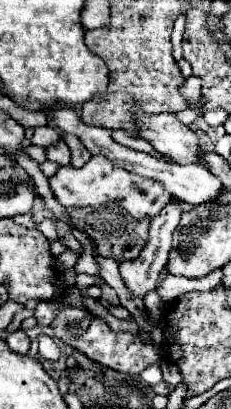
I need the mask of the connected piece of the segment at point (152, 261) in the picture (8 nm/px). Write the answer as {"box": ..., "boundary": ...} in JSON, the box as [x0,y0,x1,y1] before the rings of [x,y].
{"box":[119,204,183,296],"boundary":[[[175,204],[163,208],[163,212],[155,220],[151,220],[147,246],[141,250],[141,254],[135,260],[119,264],[121,278],[125,280],[125,286],[133,294],[145,296],[145,292],[155,290],[159,282],[159,274],[167,264],[171,238],[175,228],[179,226],[181,214],[183,210]]]}

